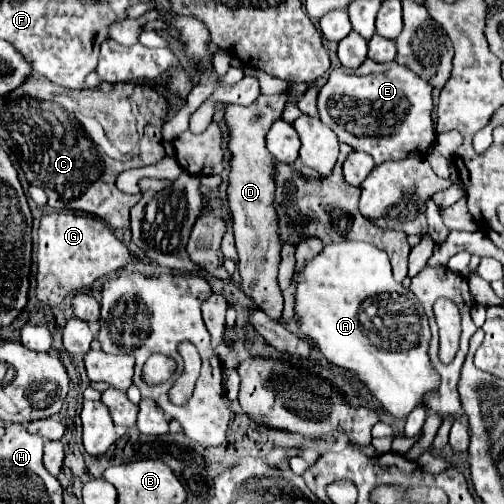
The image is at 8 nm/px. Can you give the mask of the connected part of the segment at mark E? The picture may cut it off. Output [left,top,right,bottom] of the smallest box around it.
[318,58,434,164]

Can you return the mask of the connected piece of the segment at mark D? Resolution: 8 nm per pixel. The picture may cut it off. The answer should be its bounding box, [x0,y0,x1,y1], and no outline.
[226,96,286,320]

